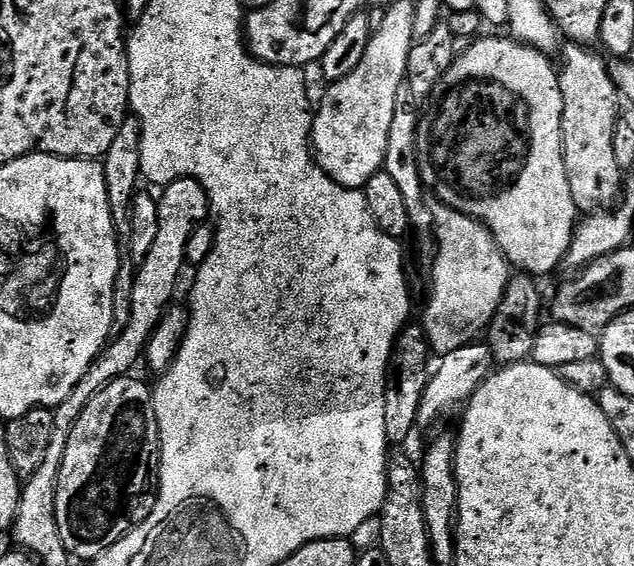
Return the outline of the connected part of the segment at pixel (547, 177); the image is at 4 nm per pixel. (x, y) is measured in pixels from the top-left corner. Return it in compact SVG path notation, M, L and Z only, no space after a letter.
M511 37L484 38L477 38L469 51L457 54L440 83L440 104L428 127L428 136L423 136L422 149L418 150L420 176L435 202L480 220L517 272L541 277L563 264L578 226L562 153L564 102L560 76L543 52Z

